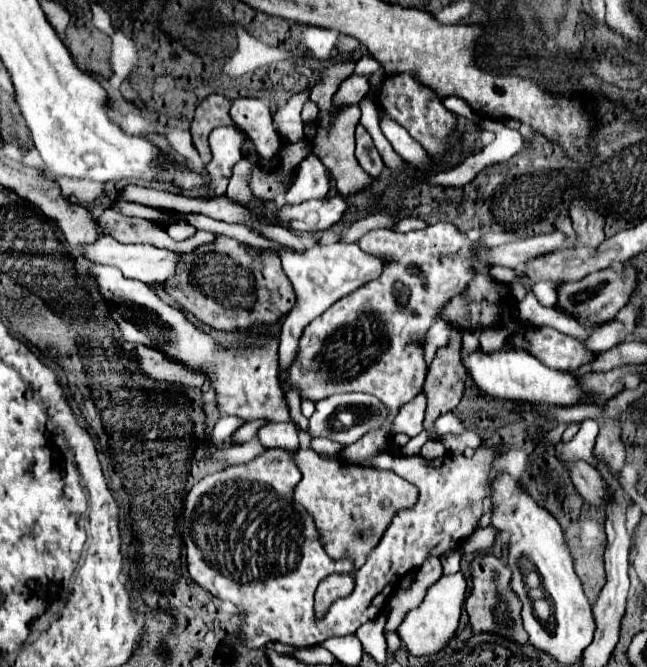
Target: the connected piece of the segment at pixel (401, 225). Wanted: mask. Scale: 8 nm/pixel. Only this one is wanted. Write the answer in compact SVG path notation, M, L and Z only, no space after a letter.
M404 218L398 221L392 228L394 232L398 233L406 233L409 231L424 229L428 227L429 225L426 224L424 221L417 219L417 218Z

